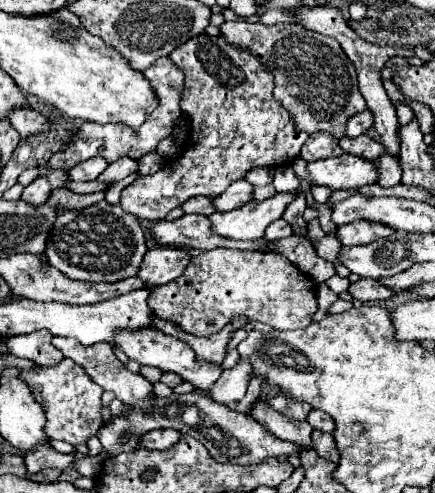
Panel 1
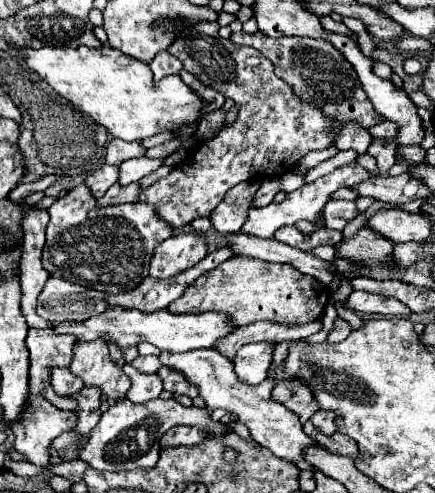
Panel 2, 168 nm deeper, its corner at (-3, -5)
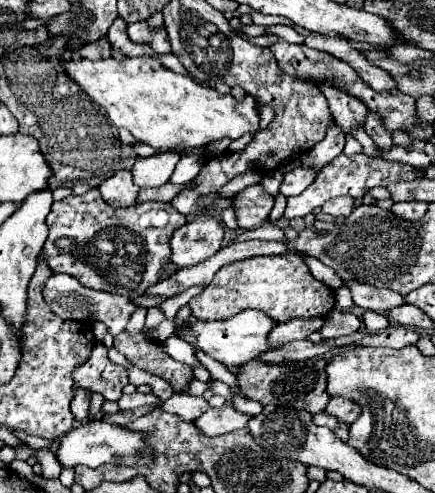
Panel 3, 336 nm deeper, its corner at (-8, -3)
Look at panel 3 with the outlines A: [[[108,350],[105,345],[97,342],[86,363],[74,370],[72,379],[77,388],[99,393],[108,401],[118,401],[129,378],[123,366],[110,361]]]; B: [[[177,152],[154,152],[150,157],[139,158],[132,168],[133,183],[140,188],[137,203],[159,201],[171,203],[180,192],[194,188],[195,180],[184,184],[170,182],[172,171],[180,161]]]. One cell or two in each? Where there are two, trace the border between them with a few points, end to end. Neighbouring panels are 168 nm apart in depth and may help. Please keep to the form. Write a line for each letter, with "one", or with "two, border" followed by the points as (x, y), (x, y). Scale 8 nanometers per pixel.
A: one
B: two, border (169, 182), (159, 186), (140, 188)

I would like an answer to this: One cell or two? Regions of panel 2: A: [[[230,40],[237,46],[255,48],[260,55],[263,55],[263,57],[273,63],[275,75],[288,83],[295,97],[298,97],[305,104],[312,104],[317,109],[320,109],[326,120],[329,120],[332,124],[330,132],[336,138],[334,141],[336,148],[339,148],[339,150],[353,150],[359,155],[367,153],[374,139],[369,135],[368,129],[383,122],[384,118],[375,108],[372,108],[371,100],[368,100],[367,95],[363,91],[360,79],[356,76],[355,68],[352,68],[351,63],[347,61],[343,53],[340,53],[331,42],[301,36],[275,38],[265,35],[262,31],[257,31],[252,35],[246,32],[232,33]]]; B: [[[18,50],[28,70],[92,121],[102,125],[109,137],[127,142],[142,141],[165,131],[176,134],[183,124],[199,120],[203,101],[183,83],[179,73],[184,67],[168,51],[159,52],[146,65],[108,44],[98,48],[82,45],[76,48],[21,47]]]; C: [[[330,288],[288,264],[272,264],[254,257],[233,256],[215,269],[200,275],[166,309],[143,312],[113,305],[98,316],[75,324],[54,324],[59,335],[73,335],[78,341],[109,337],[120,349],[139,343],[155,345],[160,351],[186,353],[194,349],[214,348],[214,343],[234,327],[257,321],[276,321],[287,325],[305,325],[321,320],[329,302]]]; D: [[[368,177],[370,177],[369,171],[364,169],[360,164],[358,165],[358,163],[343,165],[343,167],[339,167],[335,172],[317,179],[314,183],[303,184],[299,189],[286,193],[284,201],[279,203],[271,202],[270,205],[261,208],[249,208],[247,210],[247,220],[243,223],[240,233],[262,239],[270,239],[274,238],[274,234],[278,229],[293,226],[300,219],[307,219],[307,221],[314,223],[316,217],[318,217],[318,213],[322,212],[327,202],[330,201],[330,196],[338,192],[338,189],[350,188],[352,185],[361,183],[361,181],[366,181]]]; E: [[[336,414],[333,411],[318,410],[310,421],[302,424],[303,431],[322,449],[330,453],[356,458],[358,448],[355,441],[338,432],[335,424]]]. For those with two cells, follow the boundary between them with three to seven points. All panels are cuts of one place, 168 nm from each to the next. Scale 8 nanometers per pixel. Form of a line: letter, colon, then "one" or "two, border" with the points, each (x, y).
A: two, border (367, 130), (349, 121), (336, 137)
B: two, border (149, 65), (154, 81), (168, 74), (178, 74)
C: two, border (165, 310), (173, 313), (218, 311), (225, 314), (234, 326)
D: one
E: two, border (309, 421), (325, 434), (337, 432)

